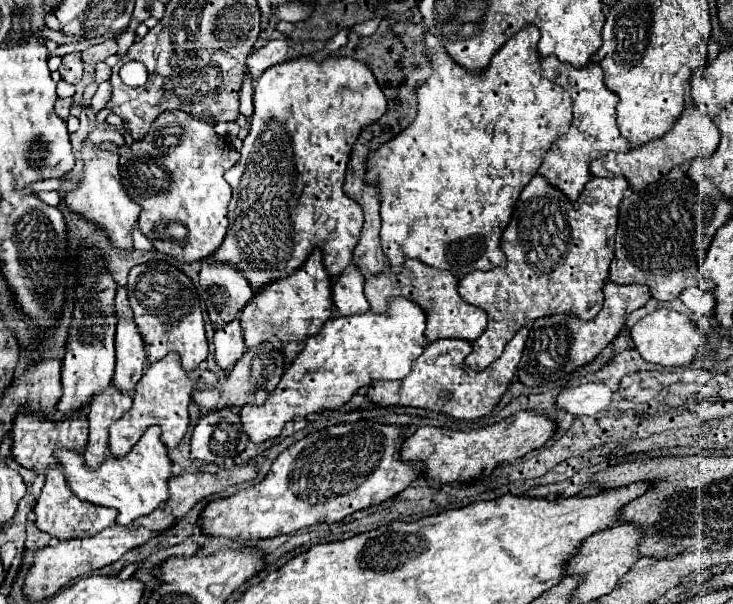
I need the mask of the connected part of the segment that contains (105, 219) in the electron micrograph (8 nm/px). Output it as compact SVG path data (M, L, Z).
M83 141L81 155L83 155L83 161L85 161L83 175L75 183L75 187L65 195L67 209L77 213L79 217L91 221L101 231L105 231L113 247L117 247L121 251L133 251L131 231L137 225L137 219L139 219L139 213L141 213L141 205L135 203L129 197L129 193L125 191L125 187L121 185L119 155L117 153L109 153L109 151L101 151L97 145L87 143L87 141Z

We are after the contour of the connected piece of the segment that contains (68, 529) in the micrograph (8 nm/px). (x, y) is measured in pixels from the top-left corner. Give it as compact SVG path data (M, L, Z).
M59 467L49 469L45 477L47 477L45 487L43 487L43 491L37 499L37 505L35 505L35 515L37 515L35 525L39 531L45 531L59 541L69 541L69 539L77 539L83 535L95 535L95 533L103 531L105 527L115 525L117 511L85 503L77 495L73 495L73 491L69 491L69 485L65 483L63 471Z

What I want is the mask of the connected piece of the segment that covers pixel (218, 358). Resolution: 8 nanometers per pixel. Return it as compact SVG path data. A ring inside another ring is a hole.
M235 319L233 323L227 323L223 329L219 329L215 333L213 343L215 343L215 363L223 371L229 371L241 359L245 351L239 321Z

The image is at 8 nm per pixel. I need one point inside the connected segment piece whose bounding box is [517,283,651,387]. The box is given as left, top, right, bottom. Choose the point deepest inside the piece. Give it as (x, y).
(555, 342)

